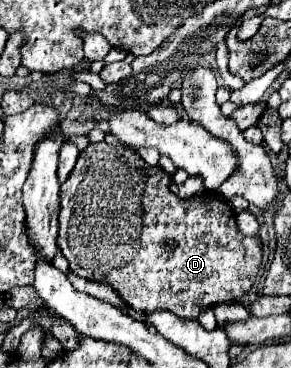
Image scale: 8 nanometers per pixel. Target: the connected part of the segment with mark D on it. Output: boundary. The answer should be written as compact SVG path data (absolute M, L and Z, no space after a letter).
M99 142L99 144L89 144L85 150L81 150L77 164L73 168L73 172L69 174L69 178L61 184L61 212L59 212L59 236L57 236L57 246L61 248L61 252L65 254L65 258L69 260L69 268L73 274L85 278L85 280L95 280L95 282L103 282L109 284L121 298L125 304L129 304L131 308L139 310L139 312L153 312L153 310L169 310L179 318L187 318L193 320L199 316L201 308L211 308L215 304L223 304L223 302L243 302L243 298L247 296L247 292L251 290L259 264L261 264L261 242L259 238L253 236L245 236L237 230L237 222L235 222L235 212L231 210L229 202L225 198L221 198L217 192L203 192L191 198L179 198L177 194L173 194L171 190L171 182L173 176L167 174L163 168L159 166L149 166L145 164L145 160L141 160L131 148L127 146L111 146L107 142Z

